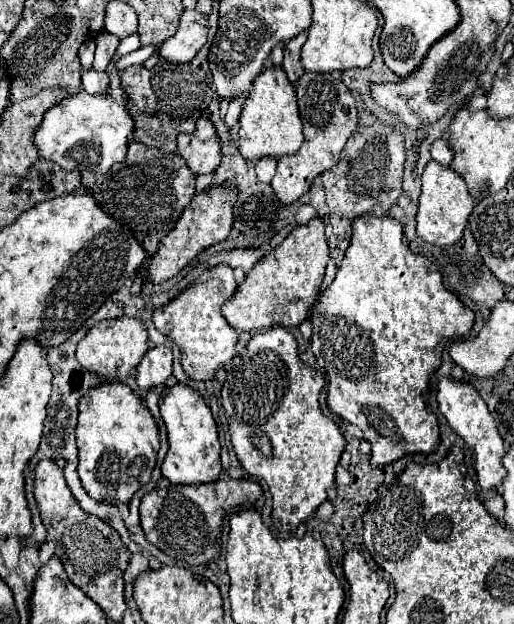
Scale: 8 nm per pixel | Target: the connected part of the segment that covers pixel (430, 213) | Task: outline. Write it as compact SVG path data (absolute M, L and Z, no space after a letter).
M431 160L423 172L423 190L419 196L417 212L417 236L439 248L453 246L455 242L461 240L463 228L467 226L473 208L475 200L469 196L463 178L455 174L451 168L445 168L439 162Z

